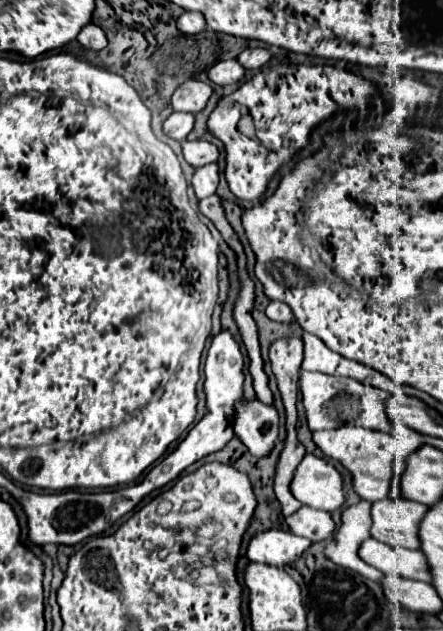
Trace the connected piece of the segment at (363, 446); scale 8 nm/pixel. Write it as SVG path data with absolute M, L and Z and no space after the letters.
M341 426L341 428L333 428L333 430L313 432L313 440L323 450L325 456L337 458L353 474L355 492L363 500L369 500L369 502L389 498L393 476L397 474L401 478L405 474L409 456L415 454L425 444L419 436L397 440L395 436L391 436L387 432L377 432L377 430L361 428L361 426Z

